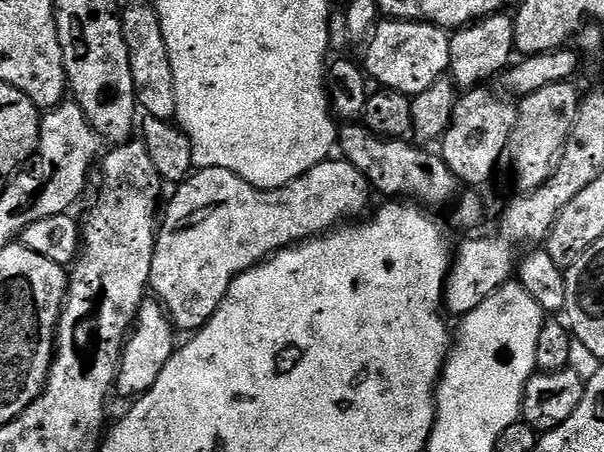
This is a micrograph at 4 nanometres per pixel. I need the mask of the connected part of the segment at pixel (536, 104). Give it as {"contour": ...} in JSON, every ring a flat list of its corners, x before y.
{"contour":[[573,81,548,84,538,92,532,92,521,99,516,106,514,125,510,128,508,144,502,153,501,165,510,166,510,174,514,177,515,191,529,192,537,190,546,180,548,171,558,155,562,153,562,145,570,135,574,123,574,111,578,109,580,93]]}

